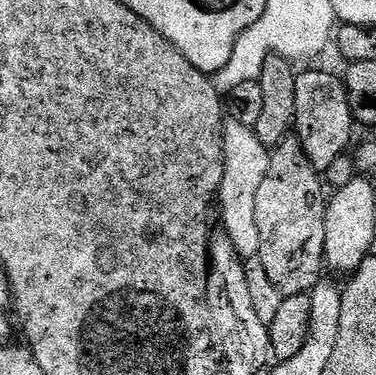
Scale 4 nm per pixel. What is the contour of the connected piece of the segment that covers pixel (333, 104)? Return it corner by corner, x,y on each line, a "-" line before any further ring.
303,71
296,77
296,121
295,138
299,139
310,165
321,173
330,169
331,163
349,150
348,142
352,139
354,120
344,80
339,74
331,75
328,71

